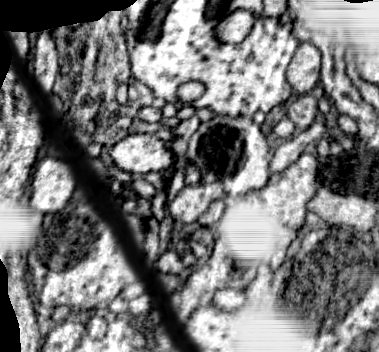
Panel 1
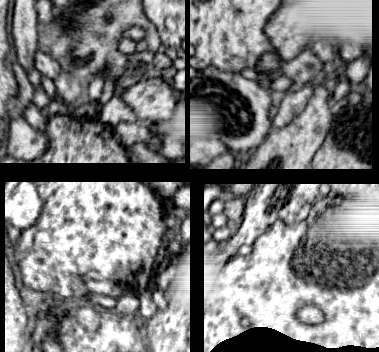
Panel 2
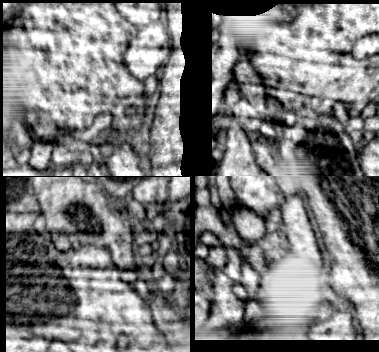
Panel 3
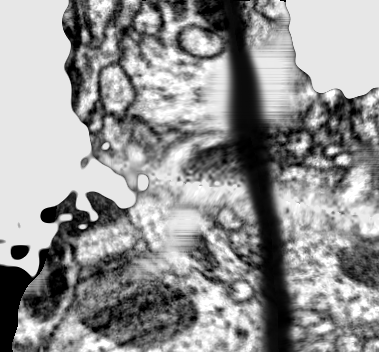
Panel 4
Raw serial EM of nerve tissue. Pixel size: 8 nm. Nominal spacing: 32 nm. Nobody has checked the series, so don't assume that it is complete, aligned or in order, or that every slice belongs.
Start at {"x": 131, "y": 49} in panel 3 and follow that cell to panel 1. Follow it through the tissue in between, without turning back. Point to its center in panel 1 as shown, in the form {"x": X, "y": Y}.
{"x": 53, "y": 186}

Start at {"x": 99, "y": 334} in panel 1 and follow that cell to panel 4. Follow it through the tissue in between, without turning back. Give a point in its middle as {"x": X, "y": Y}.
{"x": 349, "y": 345}

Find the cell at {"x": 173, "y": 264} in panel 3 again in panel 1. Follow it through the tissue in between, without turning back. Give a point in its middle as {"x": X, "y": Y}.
{"x": 169, "y": 262}

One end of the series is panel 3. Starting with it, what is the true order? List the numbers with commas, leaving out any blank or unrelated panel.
3, 2, 4, 1

